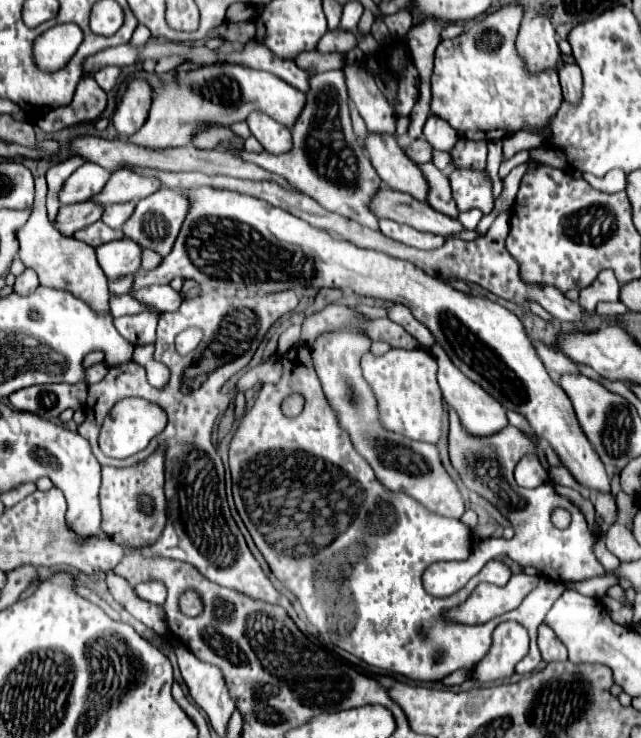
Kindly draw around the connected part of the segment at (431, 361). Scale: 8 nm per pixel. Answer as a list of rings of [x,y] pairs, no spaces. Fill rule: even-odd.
[[[393,348],[383,356],[367,352],[361,358],[361,368],[367,384],[377,398],[379,420],[385,430],[403,434],[411,440],[431,444],[439,442],[443,430],[443,398],[435,380],[437,362],[425,348]]]

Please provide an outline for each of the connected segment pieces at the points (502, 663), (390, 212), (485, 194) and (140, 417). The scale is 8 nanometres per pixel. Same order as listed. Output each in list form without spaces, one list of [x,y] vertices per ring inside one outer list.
[[[503,622],[493,632],[493,646],[485,658],[473,668],[473,678],[491,682],[497,678],[511,676],[515,664],[527,654],[529,636],[517,622]]]
[[[381,190],[377,196],[379,198],[375,198],[371,204],[377,218],[389,218],[399,224],[407,224],[419,232],[431,232],[445,238],[463,232],[463,224],[457,218],[433,210],[427,202],[411,198],[411,194]]]
[[[453,170],[449,174],[453,200],[461,212],[479,208],[483,214],[489,214],[493,208],[491,182],[487,174],[477,170]]]
[[[143,398],[119,400],[105,420],[107,422],[103,422],[103,430],[99,434],[99,446],[101,446],[103,454],[117,459],[129,458],[129,456],[145,450],[147,444],[157,434],[161,434],[165,430],[165,424],[167,424],[165,412],[159,410],[157,404],[151,404],[151,402],[143,400]]]

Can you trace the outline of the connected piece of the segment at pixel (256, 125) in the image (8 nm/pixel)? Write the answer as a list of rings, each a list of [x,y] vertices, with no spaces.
[[[253,112],[245,120],[249,124],[251,134],[261,142],[261,146],[271,154],[281,154],[291,150],[291,132],[287,126],[267,118],[263,112]]]

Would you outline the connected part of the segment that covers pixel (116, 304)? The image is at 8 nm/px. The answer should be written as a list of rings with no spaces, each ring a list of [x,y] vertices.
[[[111,294],[109,298],[109,310],[115,318],[119,316],[125,316],[125,314],[137,314],[137,312],[143,312],[147,310],[145,306],[141,306],[137,300],[133,300],[129,294],[123,294],[123,296],[115,296]]]

